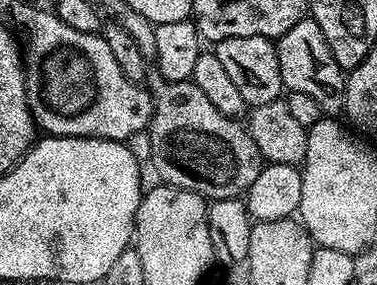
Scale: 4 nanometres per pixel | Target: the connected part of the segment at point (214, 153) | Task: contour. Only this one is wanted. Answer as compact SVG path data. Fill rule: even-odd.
M154 75L152 80L151 95L155 107L147 131L153 151L151 167L162 176L160 179L172 184L174 188L186 188L204 196L209 202L232 196L240 197L248 192L251 182L255 182L263 167L261 155L248 127L240 119L224 116L219 110L215 110L215 106L211 106L211 101L205 97L203 90L199 90L199 86L193 84L192 79L171 82Z

